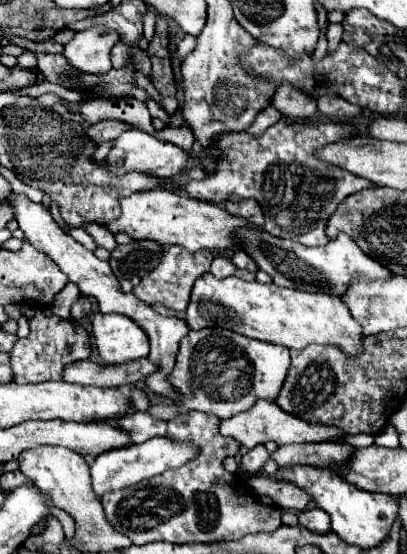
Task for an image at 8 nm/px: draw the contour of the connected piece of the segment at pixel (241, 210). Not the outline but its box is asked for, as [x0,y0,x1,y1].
[225,199,263,227]

